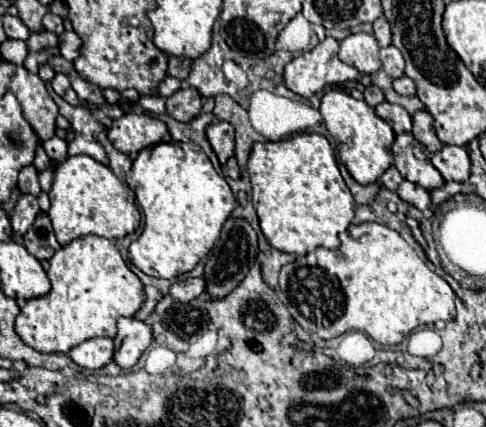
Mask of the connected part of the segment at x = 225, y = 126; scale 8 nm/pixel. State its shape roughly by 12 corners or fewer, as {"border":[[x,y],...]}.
{"border":[[228,122],[206,128],[220,164],[234,154],[234,128]]}

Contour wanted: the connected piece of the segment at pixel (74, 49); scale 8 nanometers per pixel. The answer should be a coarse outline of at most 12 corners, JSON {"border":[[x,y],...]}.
{"border":[[74,30],[60,36],[60,54],[76,60],[82,50],[82,36]]}

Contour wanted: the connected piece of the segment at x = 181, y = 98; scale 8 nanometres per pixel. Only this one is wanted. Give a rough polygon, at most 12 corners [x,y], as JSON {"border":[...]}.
{"border":[[180,88],[166,98],[172,118],[188,122],[200,114],[196,88]]}

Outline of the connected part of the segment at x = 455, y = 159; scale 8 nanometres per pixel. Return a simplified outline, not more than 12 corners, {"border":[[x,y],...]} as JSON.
{"border":[[462,146],[432,154],[444,180],[466,182],[470,156]]}

